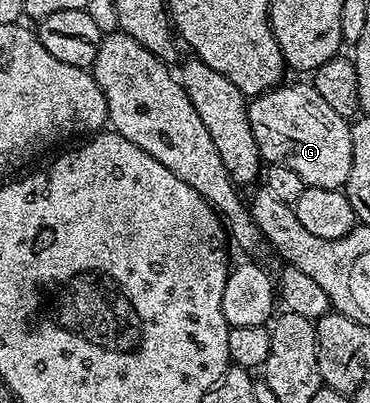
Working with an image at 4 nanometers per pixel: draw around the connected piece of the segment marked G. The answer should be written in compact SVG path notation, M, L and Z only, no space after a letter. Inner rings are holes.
M288 83L248 100L250 130L254 130L261 157L268 164L290 166L307 187L343 189L350 178L352 157L349 121L337 114L311 83Z

